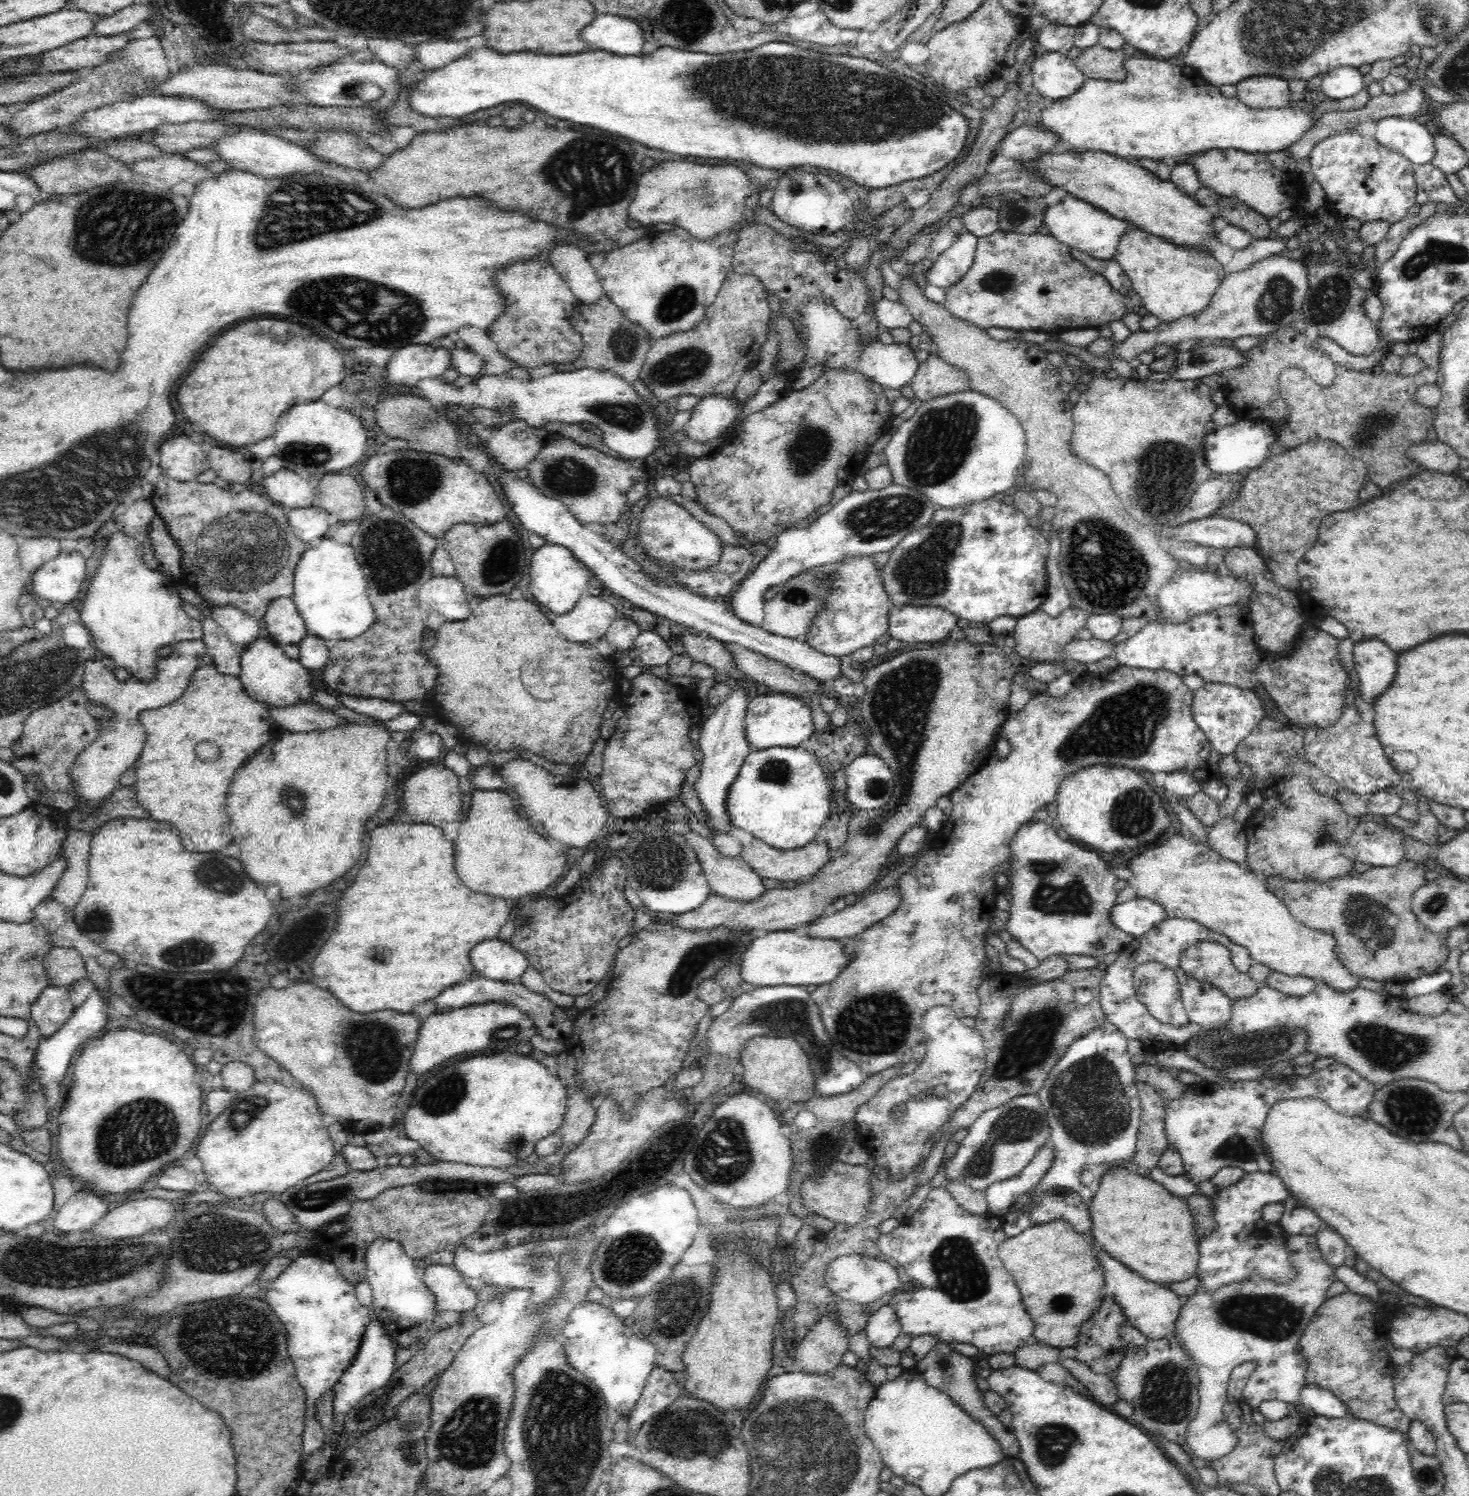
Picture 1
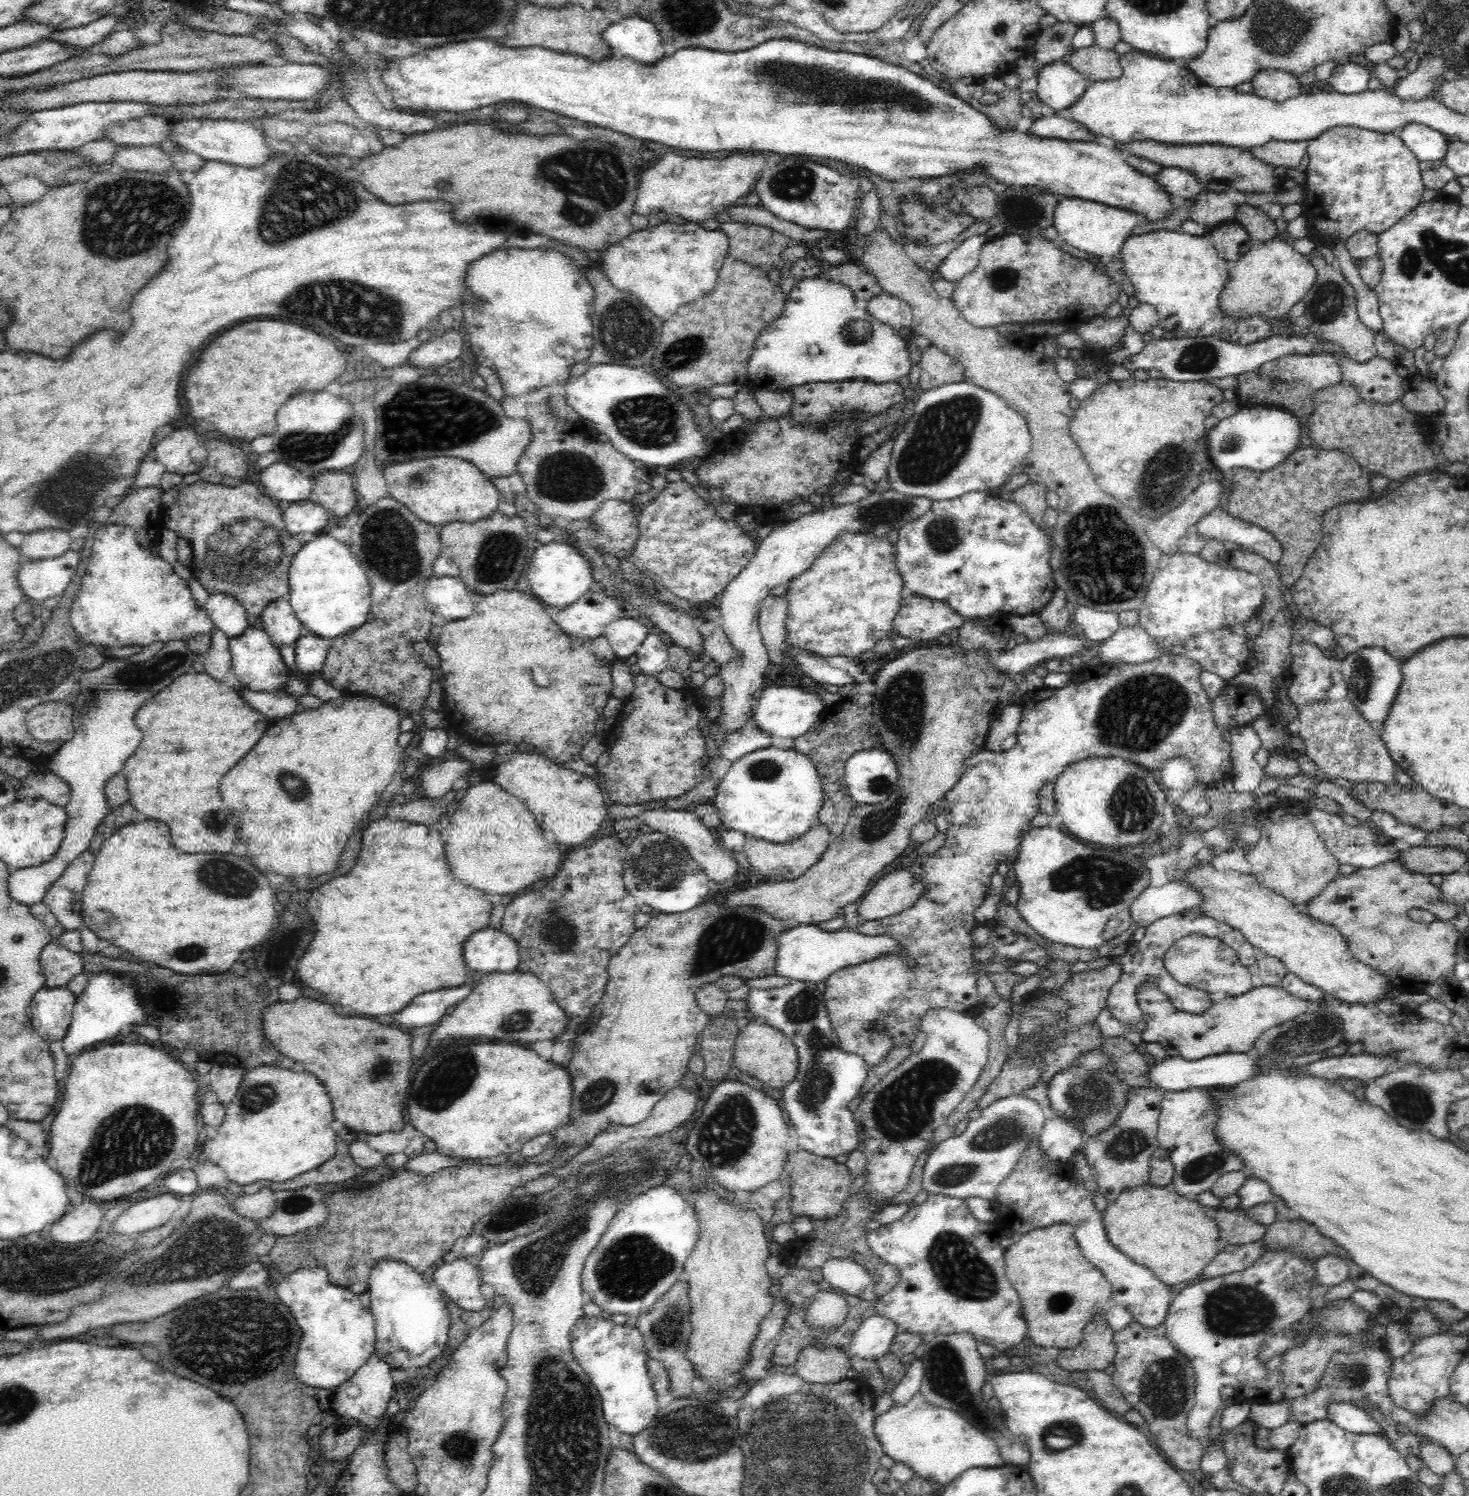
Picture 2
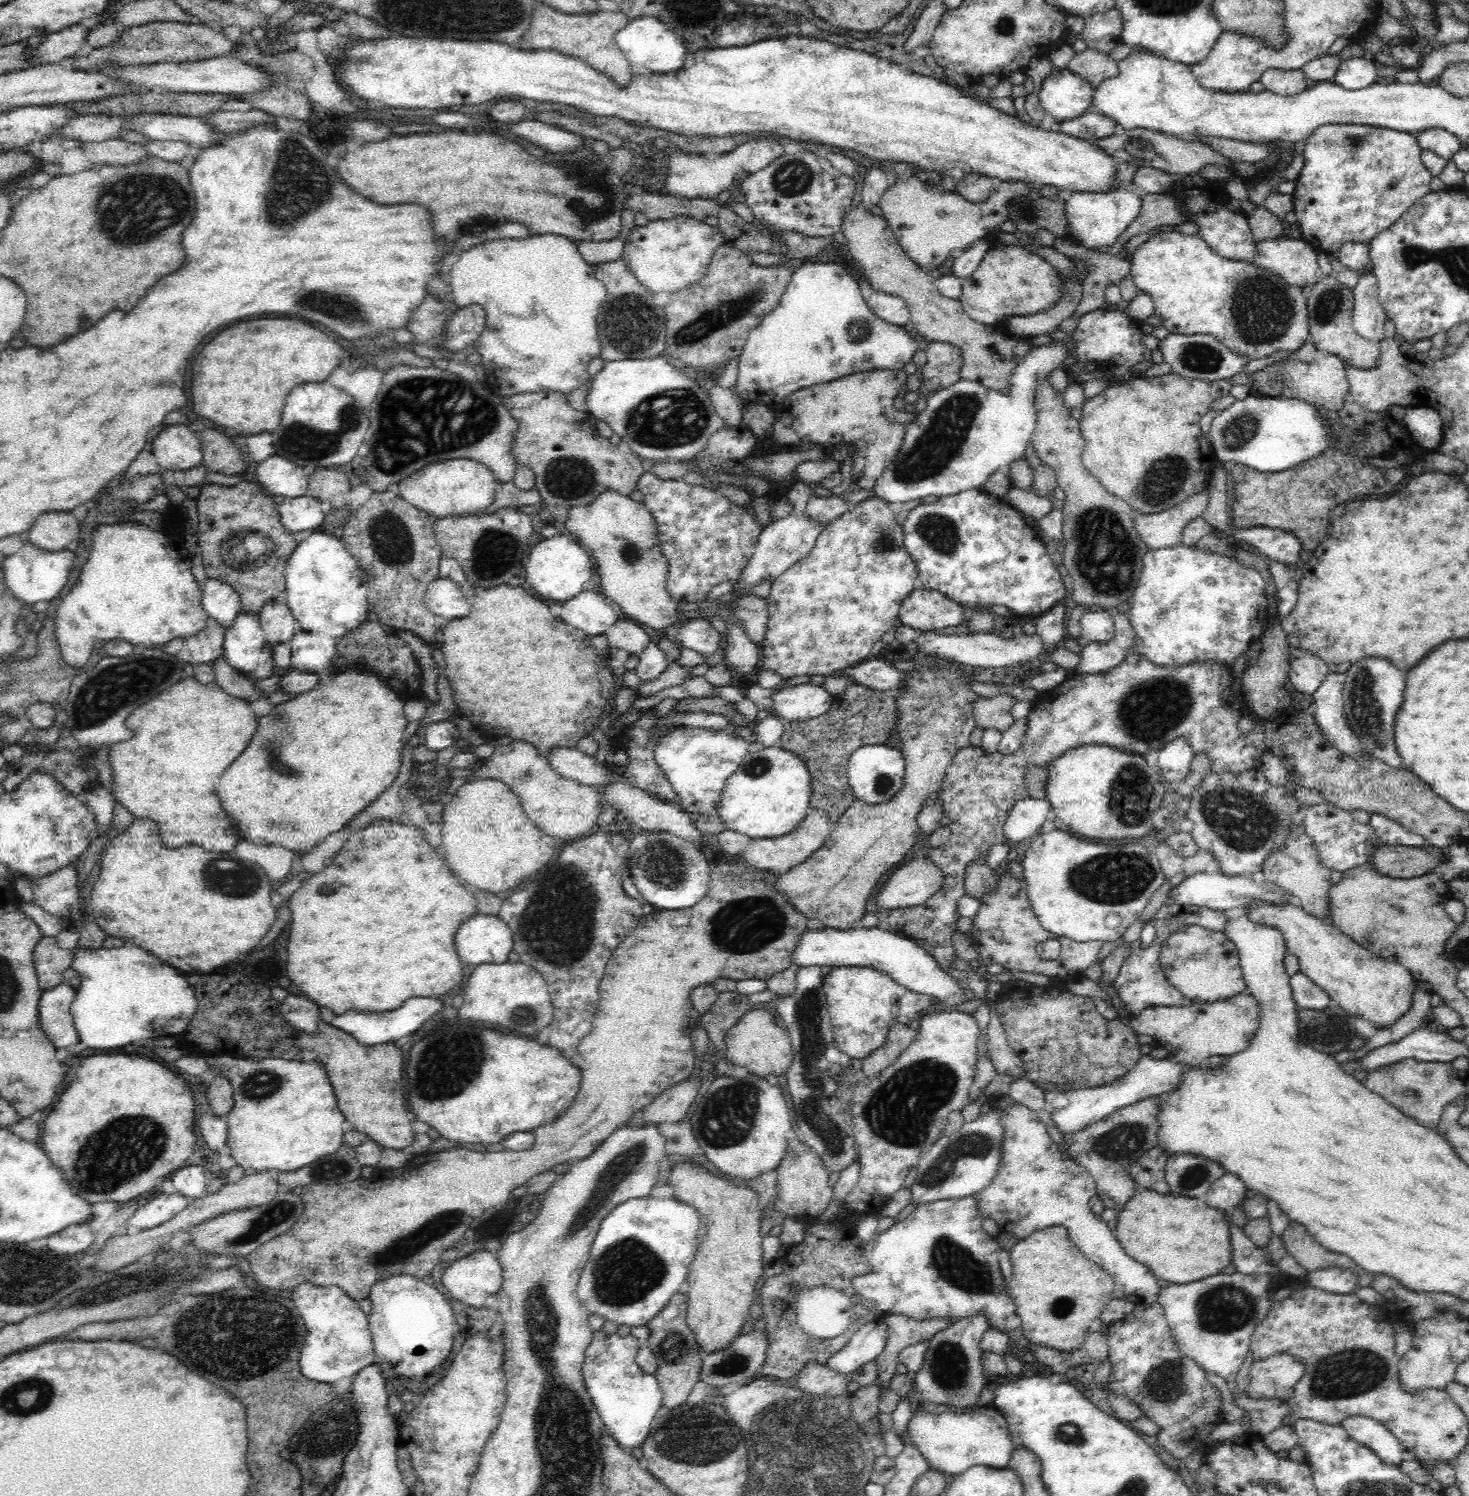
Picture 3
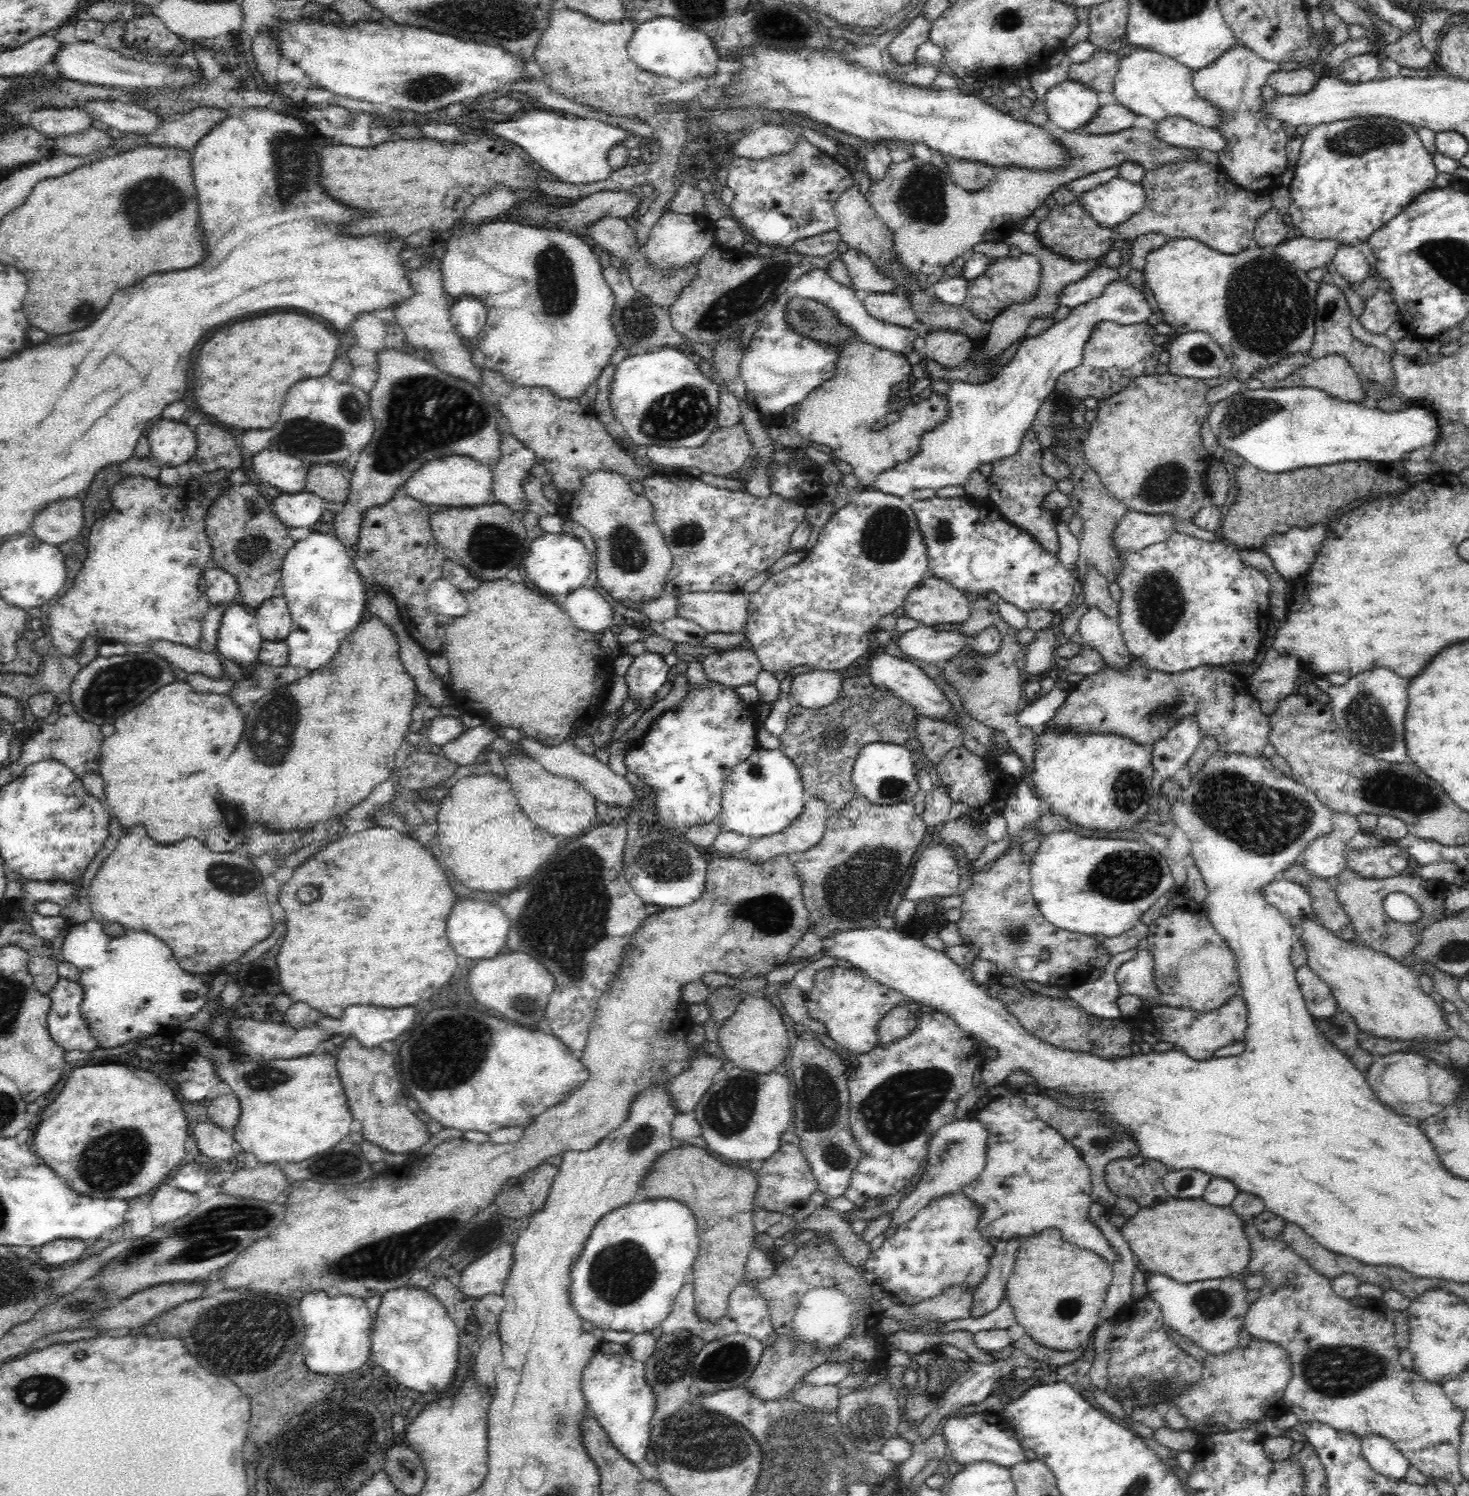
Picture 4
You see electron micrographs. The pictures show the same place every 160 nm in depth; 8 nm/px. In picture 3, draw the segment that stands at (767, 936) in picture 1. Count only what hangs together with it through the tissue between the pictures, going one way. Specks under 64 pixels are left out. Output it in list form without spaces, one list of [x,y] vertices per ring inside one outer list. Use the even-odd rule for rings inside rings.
[[[824,926],[821,930],[808,929],[801,935],[797,948],[792,952],[791,966],[798,966],[799,969],[810,966],[867,967],[892,977],[892,980],[912,992],[933,996],[938,1000],[938,1005],[958,1006],[967,1001],[962,993],[964,988],[937,965],[931,953],[896,933],[876,927],[838,930]]]

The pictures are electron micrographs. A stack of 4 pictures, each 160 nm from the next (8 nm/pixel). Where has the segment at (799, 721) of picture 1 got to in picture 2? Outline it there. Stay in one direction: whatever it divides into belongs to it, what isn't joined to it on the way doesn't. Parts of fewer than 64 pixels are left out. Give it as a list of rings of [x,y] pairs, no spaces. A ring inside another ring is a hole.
[[[772,686],[762,690],[756,696],[754,714],[751,718],[756,721],[756,727],[760,731],[770,735],[770,740],[774,742],[780,740],[786,744],[796,736],[802,736],[814,726],[818,716],[822,716],[822,702],[821,698],[808,694],[808,692],[802,692],[798,690],[798,687]]]

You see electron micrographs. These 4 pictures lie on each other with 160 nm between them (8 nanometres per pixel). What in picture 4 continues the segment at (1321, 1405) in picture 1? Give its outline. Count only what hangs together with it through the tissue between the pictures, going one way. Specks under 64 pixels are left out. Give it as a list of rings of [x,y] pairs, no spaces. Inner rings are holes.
[[[1371,1432],[1359,1438],[1364,1458],[1378,1474],[1396,1480],[1404,1477],[1410,1463],[1402,1452],[1396,1449],[1396,1445],[1382,1436],[1372,1435]]]

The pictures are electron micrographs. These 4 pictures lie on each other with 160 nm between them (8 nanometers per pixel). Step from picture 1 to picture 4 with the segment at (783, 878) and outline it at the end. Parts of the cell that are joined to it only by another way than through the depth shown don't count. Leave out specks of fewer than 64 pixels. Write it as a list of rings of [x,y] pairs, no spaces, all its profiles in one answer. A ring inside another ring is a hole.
[[[816,797],[806,798],[803,811],[800,813],[800,816],[796,817],[796,820],[792,821],[792,824],[788,825],[788,828],[770,836],[754,838],[751,841],[746,849],[746,859],[752,864],[762,864],[773,856],[778,856],[780,853],[784,853],[784,855],[790,854],[794,858],[806,852],[809,848],[817,845],[824,836],[825,824],[830,813],[828,805],[822,799]]]

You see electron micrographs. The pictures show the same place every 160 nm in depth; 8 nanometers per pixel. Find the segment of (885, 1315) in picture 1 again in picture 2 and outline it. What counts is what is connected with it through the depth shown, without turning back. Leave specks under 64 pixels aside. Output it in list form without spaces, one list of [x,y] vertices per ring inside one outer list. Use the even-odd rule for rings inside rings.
[[[880,1314],[869,1316],[858,1327],[852,1342],[845,1347],[848,1356],[859,1356],[873,1360],[890,1350],[893,1338],[897,1335],[897,1324]]]

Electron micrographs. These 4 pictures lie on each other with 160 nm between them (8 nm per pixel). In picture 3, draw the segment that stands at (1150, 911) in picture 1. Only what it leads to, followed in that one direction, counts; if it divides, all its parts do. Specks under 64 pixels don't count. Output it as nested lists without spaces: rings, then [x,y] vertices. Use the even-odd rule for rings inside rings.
[[[1198,871],[1191,876],[1188,876],[1176,885],[1172,885],[1172,888],[1168,890],[1168,899],[1174,900],[1176,905],[1180,908],[1187,906],[1206,907],[1214,911],[1227,911],[1232,908],[1245,908],[1249,902],[1266,902],[1274,904],[1286,903],[1294,904],[1296,907],[1301,907],[1299,900],[1293,898],[1290,893],[1272,892],[1270,888],[1264,888],[1258,886],[1252,881],[1248,881],[1245,877],[1225,877],[1218,874],[1207,874]]]

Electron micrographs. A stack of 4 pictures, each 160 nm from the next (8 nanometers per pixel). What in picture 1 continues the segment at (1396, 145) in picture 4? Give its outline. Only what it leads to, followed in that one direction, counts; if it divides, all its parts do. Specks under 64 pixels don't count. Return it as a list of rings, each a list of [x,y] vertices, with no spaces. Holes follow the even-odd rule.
[[[1347,132],[1326,137],[1313,146],[1309,161],[1315,180],[1320,182],[1326,192],[1324,207],[1327,206],[1338,217],[1352,216],[1363,224],[1378,220],[1388,221],[1392,225],[1403,220],[1408,208],[1415,203],[1415,165],[1404,155],[1376,143],[1374,136],[1365,137],[1357,132]]]

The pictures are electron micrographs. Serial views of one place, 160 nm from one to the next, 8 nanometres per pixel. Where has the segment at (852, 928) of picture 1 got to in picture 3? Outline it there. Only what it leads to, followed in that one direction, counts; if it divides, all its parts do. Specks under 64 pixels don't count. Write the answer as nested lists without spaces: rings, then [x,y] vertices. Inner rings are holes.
[[[926,859],[913,860],[892,872],[877,896],[877,909],[896,910],[921,906],[940,890],[944,874]]]

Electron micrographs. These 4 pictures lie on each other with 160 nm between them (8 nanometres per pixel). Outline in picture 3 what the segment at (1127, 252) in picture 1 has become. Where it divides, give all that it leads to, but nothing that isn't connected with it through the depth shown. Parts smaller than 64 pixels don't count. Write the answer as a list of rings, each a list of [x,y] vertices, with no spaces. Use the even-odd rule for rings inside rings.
[[[1164,231],[1152,235],[1135,248],[1128,258],[1130,270],[1128,278],[1136,287],[1148,294],[1155,304],[1155,315],[1162,319],[1161,326],[1169,334],[1193,335],[1204,333],[1214,335],[1216,340],[1229,350],[1258,360],[1266,358],[1278,350],[1298,349],[1309,340],[1307,298],[1300,287],[1288,285],[1278,275],[1250,261],[1228,260],[1216,254],[1200,234],[1186,235],[1176,231]]]

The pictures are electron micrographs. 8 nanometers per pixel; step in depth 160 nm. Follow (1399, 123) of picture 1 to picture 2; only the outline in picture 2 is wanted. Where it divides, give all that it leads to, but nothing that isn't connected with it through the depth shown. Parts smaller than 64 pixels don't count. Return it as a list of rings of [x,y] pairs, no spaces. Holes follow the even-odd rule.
[[[1404,124],[1395,131],[1418,162],[1440,160],[1446,155],[1447,137],[1423,124]]]

